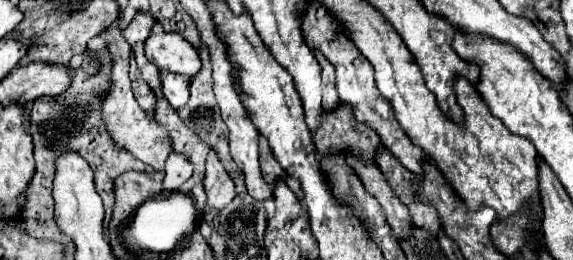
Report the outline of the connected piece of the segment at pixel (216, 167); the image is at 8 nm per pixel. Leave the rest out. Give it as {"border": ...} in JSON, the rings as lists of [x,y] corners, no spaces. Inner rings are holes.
{"border":[[[210,150],[208,158],[206,158],[204,190],[206,190],[206,196],[208,196],[208,206],[214,208],[214,210],[222,210],[236,196],[234,182],[230,178],[230,174],[226,172],[226,168],[222,166],[216,150]]]}

